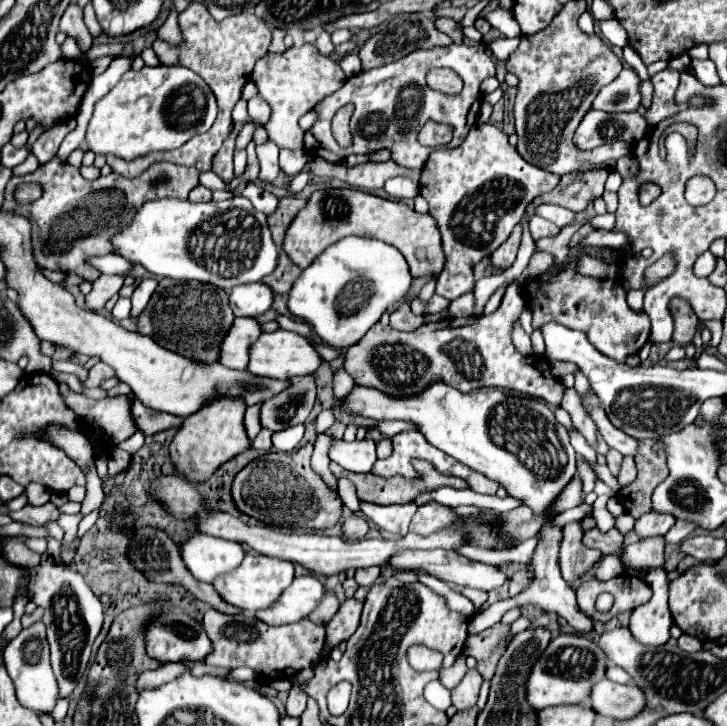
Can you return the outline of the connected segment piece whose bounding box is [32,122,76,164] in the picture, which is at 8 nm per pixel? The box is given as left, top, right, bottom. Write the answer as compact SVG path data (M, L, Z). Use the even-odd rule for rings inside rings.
M66 122L66 124L60 124L60 126L54 126L52 130L44 132L32 146L32 154L40 160L40 164L48 162L56 152L58 152L58 146L60 142L64 140L64 136L68 132L72 132L76 128L76 122Z

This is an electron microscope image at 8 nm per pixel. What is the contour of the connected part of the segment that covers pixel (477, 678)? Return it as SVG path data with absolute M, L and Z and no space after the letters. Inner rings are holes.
M468 670L466 676L462 678L462 682L452 690L452 704L458 710L466 710L466 708L476 706L480 684L482 684L482 676L476 670Z

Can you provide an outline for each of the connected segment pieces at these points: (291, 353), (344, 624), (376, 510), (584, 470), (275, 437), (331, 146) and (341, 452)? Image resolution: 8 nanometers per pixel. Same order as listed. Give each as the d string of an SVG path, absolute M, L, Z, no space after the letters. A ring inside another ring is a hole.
M276 330L272 334L262 334L250 348L250 364L248 370L256 376L288 380L292 376L306 376L314 374L322 364L322 356L316 346L310 344L304 336L290 330Z
M348 598L342 602L338 614L326 624L326 644L328 648L336 648L340 642L348 640L360 622L360 612L362 612L362 602Z
M362 502L362 512L370 522L374 522L380 530L390 532L394 536L406 536L408 524L416 512L416 504L402 504L402 506L376 506Z
M578 456L577 460L577 472L583 481L583 493L584 495L593 492L595 487L596 476L590 466L584 462L581 456Z
M296 424L292 428L286 428L284 432L274 432L272 434L272 444L278 452L292 452L296 450L296 446L300 444L302 436L304 436L306 426L304 424Z
M450 44L444 48L432 48L432 50L416 50L392 64L386 64L382 68L364 70L356 76L350 76L346 84L334 92L332 96L326 96L314 112L318 114L318 120L314 126L304 134L304 148L316 156L322 156L328 162L344 162L348 154L368 154L374 150L390 148L394 152L394 162L408 166L408 168L422 168L432 152L432 148L418 144L418 132L424 126L426 120L436 120L454 126L454 138L446 148L456 148L466 138L468 130L478 120L478 110L482 104L482 92L480 84L494 76L494 62L486 54L482 46L458 46ZM434 66L448 66L460 78L464 80L464 90L460 96L440 96L440 92L434 92L426 86L424 74ZM346 104L354 106L354 114L350 118L350 130L354 136L354 144L350 148L340 148L334 140L330 122L332 116Z
M372 438L354 440L354 442L338 442L330 450L330 460L338 462L342 468L350 472L370 472L376 462L376 442Z

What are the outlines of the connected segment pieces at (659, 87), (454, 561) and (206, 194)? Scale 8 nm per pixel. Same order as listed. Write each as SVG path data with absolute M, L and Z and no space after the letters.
M662 70L658 74L652 76L652 84L654 84L654 98L652 98L652 106L646 112L646 120L650 126L656 126L660 120L666 120L668 116L674 116L676 112L680 112L680 104L676 104L674 94L678 88L678 72L674 70Z
M400 550L396 552L390 560L388 560L388 566L394 568L394 570L416 570L416 572L426 572L434 578L440 578L444 582L452 582L452 584L460 584L460 586L470 586L470 588L476 588L476 590L494 590L498 586L502 586L508 576L504 570L500 570L498 566L490 566L490 564L484 564L484 562L476 562L476 560L470 560L466 556L460 556L456 552L448 552L448 550Z
M198 184L198 186L190 192L190 198L188 198L188 200L192 200L192 202L210 202L210 200L212 200L212 194L210 194L210 190L208 190L206 186Z

